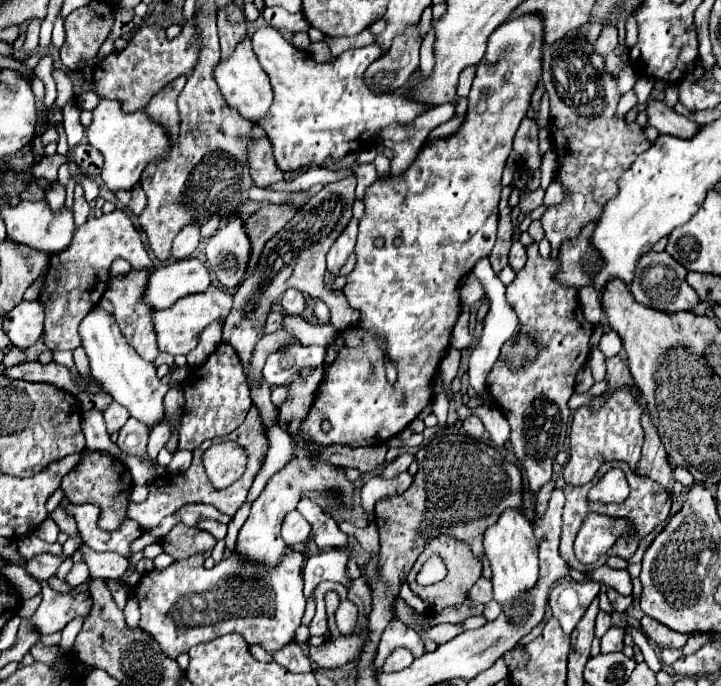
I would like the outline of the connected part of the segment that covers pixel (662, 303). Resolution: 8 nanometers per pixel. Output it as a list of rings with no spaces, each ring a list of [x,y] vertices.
[[[647,251],[637,261],[629,291],[633,293],[633,297],[639,303],[659,309],[659,311],[667,311],[667,313],[691,311],[699,303],[699,299],[697,299],[697,293],[687,285],[685,275],[687,275],[687,269],[683,265],[679,265],[667,251],[661,251],[661,253]]]

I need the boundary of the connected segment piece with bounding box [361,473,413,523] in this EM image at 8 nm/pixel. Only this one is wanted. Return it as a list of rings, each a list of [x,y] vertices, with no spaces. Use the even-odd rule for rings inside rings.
[[[401,473],[395,479],[383,479],[383,477],[371,477],[365,487],[361,489],[361,505],[365,509],[365,513],[369,515],[369,523],[375,521],[375,503],[379,499],[385,497],[393,497],[393,495],[401,495],[407,491],[407,487],[411,485],[413,477],[409,473]]]

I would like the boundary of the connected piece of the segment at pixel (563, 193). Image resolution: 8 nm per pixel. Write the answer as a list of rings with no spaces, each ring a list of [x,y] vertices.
[[[553,179],[553,183],[547,187],[547,193],[545,193],[545,205],[551,207],[551,205],[559,205],[567,199],[569,191],[565,189],[565,185],[559,181],[559,179]]]

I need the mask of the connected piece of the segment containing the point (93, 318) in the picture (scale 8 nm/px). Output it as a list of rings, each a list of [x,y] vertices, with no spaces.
[[[99,305],[93,307],[79,325],[79,337],[81,337],[81,347],[85,349],[85,353],[89,357],[91,375],[103,385],[103,391],[107,391],[117,403],[121,403],[131,413],[131,417],[143,421],[145,425],[155,425],[165,419],[163,397],[169,391],[169,386],[172,388],[179,384],[163,385],[159,381],[155,365],[143,361],[135,353],[135,349],[131,349],[131,345],[125,341],[123,333],[119,331],[119,325],[115,323],[115,317],[111,313],[107,313]]]

